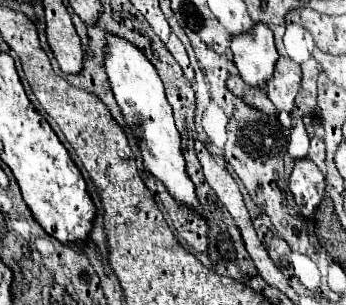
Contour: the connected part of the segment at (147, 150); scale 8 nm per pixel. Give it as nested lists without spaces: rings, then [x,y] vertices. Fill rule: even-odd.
[[[106,33],[104,71],[108,75],[114,99],[120,105],[120,111],[128,127],[134,131],[134,135],[140,141],[140,153],[144,159],[144,167],[166,185],[170,195],[180,205],[194,207],[198,213],[202,213],[202,207],[194,195],[194,185],[186,175],[186,165],[184,165],[184,157],[180,151],[180,133],[174,125],[172,107],[166,101],[164,85],[158,73],[154,71],[154,65],[146,59],[146,55],[142,55],[138,47],[134,47],[134,43],[118,35]]]

